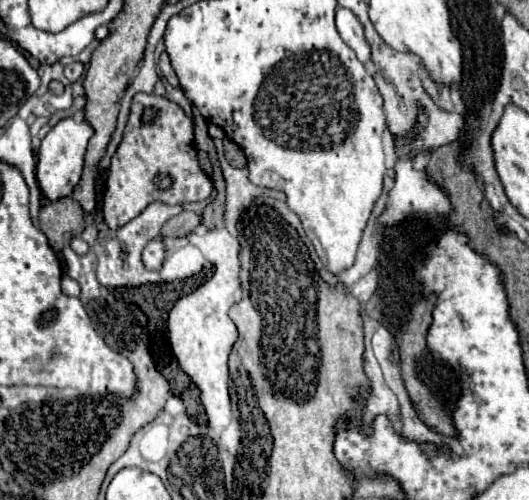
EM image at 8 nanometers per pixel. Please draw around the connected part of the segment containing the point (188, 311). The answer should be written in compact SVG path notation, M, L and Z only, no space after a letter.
M201 223L195 232L173 240L166 241L164 238L163 243L166 249L164 260L174 252L178 252L180 248L194 246L204 256L204 267L213 264L216 268L214 276L208 282L204 282L204 286L200 286L198 290L180 298L174 304L168 316L168 338L180 368L190 376L190 380L200 390L200 400L208 416L206 422L208 434L212 434L212 438L218 438L224 426L232 420L230 396L228 396L228 354L232 344L236 342L238 330L230 320L228 310L234 304L234 292L236 292L236 282L240 272L238 240L230 236L226 228L209 230Z

